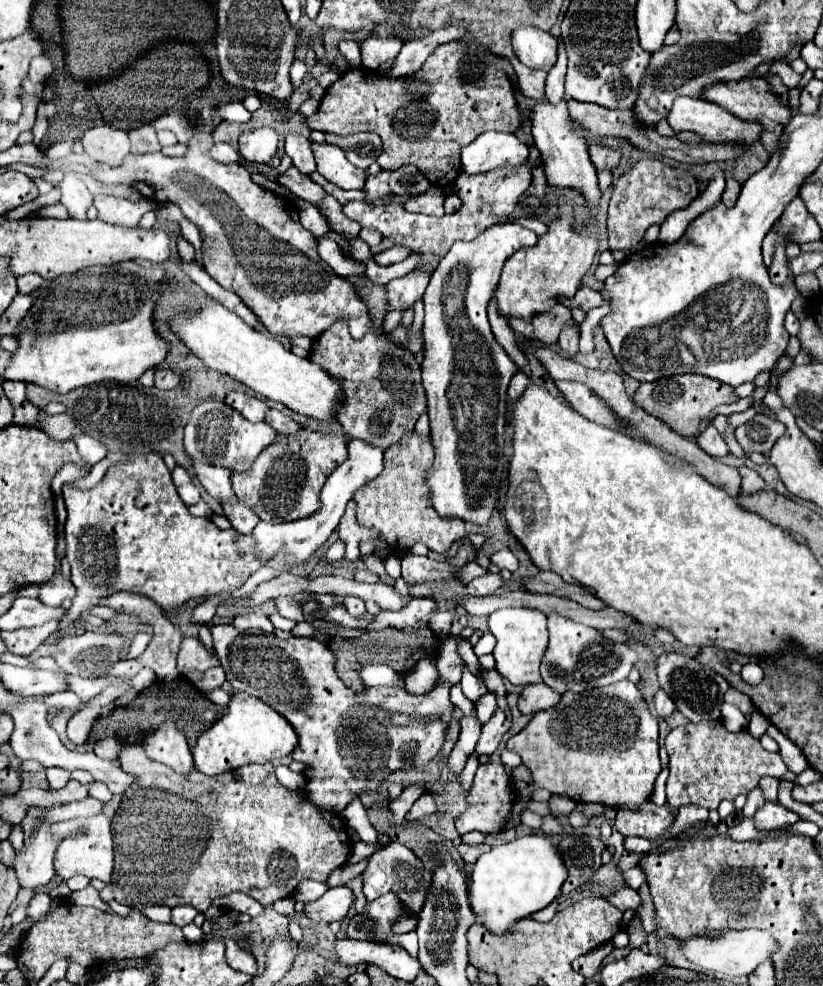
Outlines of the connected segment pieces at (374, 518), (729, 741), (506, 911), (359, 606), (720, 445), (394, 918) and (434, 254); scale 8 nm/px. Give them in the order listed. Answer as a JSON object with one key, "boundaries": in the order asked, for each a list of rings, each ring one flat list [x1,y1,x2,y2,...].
{"boundaries":[[[416,431,404,433,404,437,384,451,384,471,370,483,362,485,358,493,354,493,354,501,358,505,356,519,360,527,372,529,378,533,380,543,384,543,388,553,398,555,400,551,410,549,414,543,422,541,430,551,444,553,452,541,468,539,474,549,480,549,484,543,484,535,466,533,462,521,442,519,430,505,428,487,424,483,424,471,434,461,434,447,430,435,422,437]],[[700,721,700,723,688,723,684,727,676,727,668,733,664,745,670,755,670,775,666,781,666,795,672,807,692,803,692,805,700,805,706,809,716,809,722,799,732,801,740,793,748,793,750,789,754,789,764,775,782,779,788,773,788,767,782,761,780,753,770,753,762,749,760,741,754,739,748,731,740,731,740,733,726,731,720,721]],[[542,833,526,835,510,843,492,847,480,855,472,867,468,901,474,915,480,917,482,925,494,935,506,935,520,919,548,907,558,895,566,881,568,871,560,859,556,845,552,845]],[[346,597,346,599,344,599,344,605,346,605,348,613,350,613,354,619,360,619,360,617,364,617,364,615,368,613,366,607,364,607,364,601,358,599,358,597]],[[710,423,698,437,696,437,696,443,702,451,706,451,708,455,720,459,720,457,726,457,728,455,728,445,724,443,722,435,716,431,716,427]],[[386,893,374,901,368,901,364,911,350,919,348,929,346,929,348,939,386,943,386,937,394,935,392,925,412,915,414,913,406,913,406,909,402,909,394,893]],[[530,161,510,167,510,169,494,169,490,173,478,173,478,175,468,175,460,173,454,185,458,187,458,197,464,201,462,209,456,211,454,215,444,215,444,217,434,217,434,215,424,215,424,213,408,213,402,205,388,203,388,205,368,205,364,201,350,201,344,205,344,213,358,221,362,227,368,229,378,229,384,237,392,237,400,245,408,245,412,251,424,253,426,261,422,261,418,267,428,269,430,273,436,269,438,261,448,253,454,241,464,239,470,241,490,225,504,221,516,207,520,195,530,187,532,181,532,165]]]}

